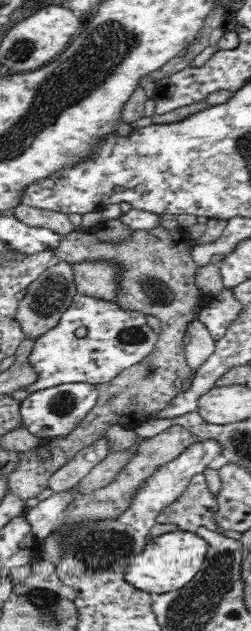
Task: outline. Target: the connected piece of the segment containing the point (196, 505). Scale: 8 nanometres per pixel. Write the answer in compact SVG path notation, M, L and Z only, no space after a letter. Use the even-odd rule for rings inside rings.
M198 473L190 479L186 491L166 509L162 509L155 520L156 523L175 523L184 531L196 532L199 527L205 527L216 533L235 536L218 528L214 520L216 511L217 498L208 490L204 474Z

